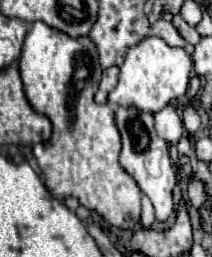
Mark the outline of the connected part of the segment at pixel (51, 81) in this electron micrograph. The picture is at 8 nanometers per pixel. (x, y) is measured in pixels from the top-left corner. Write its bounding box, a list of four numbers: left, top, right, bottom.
[18,22,142,230]

